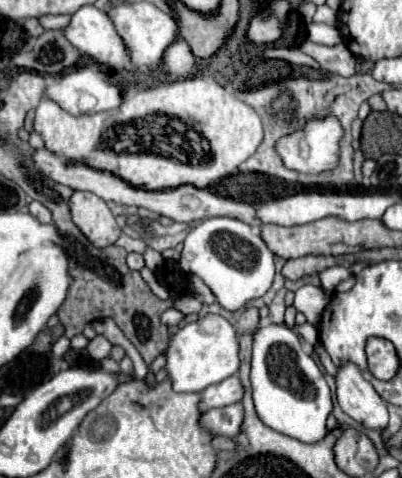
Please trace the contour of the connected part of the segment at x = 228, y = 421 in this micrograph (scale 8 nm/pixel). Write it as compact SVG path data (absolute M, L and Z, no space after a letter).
M237 402L225 408L213 408L203 412L199 418L199 426L209 434L233 438L239 432L241 420L243 420L243 406Z

